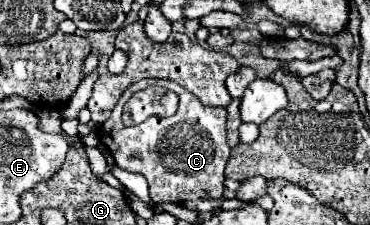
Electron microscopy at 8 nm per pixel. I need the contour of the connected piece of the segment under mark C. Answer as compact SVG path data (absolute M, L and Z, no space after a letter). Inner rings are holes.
M141 79L133 83L115 105L111 117L97 129L101 143L111 151L115 163L123 171L141 173L149 181L149 197L153 203L183 203L189 199L221 199L223 195L223 169L229 159L231 147L225 135L225 107L209 107L201 103L185 87L167 79ZM159 83L179 95L179 109L171 117L151 117L137 127L125 127L121 109L133 91Z

